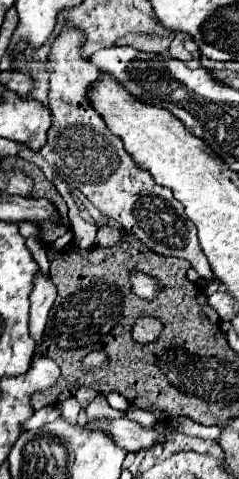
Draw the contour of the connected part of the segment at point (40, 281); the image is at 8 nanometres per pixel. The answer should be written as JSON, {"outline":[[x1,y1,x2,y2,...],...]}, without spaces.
{"outline":[[39,274,35,280,33,294,31,294,31,318,29,318,29,334,37,346,43,340,47,314,53,306,55,296,57,296,57,288,51,284,51,280,47,280,43,274]]}

